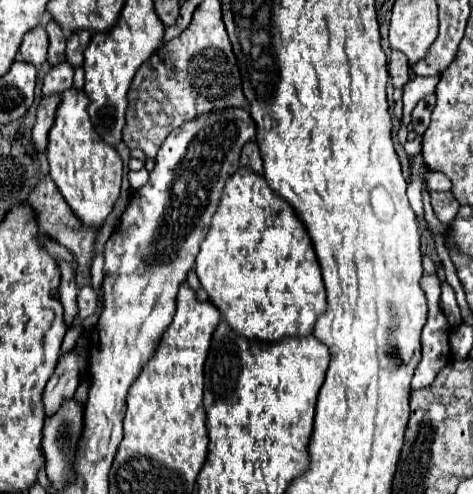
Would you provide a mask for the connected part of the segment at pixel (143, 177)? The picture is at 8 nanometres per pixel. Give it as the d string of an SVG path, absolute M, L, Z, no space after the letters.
M142 168L139 171L128 173L128 181L130 187L137 191L140 187L144 186L149 179L149 173L145 168Z

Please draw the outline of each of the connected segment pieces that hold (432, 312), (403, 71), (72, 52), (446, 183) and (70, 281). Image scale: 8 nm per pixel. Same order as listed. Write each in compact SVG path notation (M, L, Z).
M422 275L422 289L428 299L428 321L422 329L422 361L416 367L412 389L428 387L436 373L450 363L450 325L440 309L440 281L436 275Z
M392 51L390 61L388 61L388 73L390 73L390 83L394 89L400 89L408 83L408 59L406 55Z
M76 31L68 37L68 43L66 43L66 57L68 57L68 63L76 69L82 65L84 61L84 51L90 43L90 37L92 33L90 31Z
M430 171L424 177L428 191L450 191L450 179L438 171Z
M68 263L60 265L62 271L62 283L60 283L60 303L64 307L64 323L66 327L72 327L76 315L78 315L78 307L76 307L76 293L78 293L78 285L74 281L74 269Z

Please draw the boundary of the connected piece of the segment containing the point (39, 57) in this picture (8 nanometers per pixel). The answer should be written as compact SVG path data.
M36 27L24 35L24 41L20 45L20 57L26 63L32 63L36 69L46 61L48 51L48 35L42 27Z

